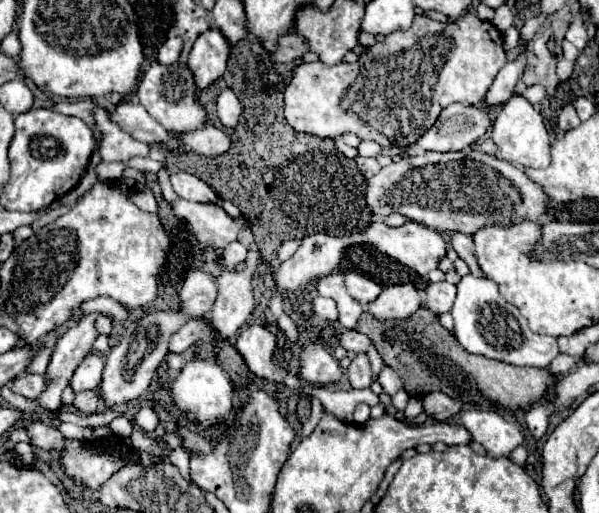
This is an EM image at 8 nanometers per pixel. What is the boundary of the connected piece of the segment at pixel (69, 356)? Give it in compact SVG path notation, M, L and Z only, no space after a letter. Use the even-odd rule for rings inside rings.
M84 315L78 325L70 327L64 337L58 339L52 359L46 369L46 389L34 399L46 411L58 411L62 405L62 391L70 383L76 367L90 353L98 331L94 319L98 315Z

